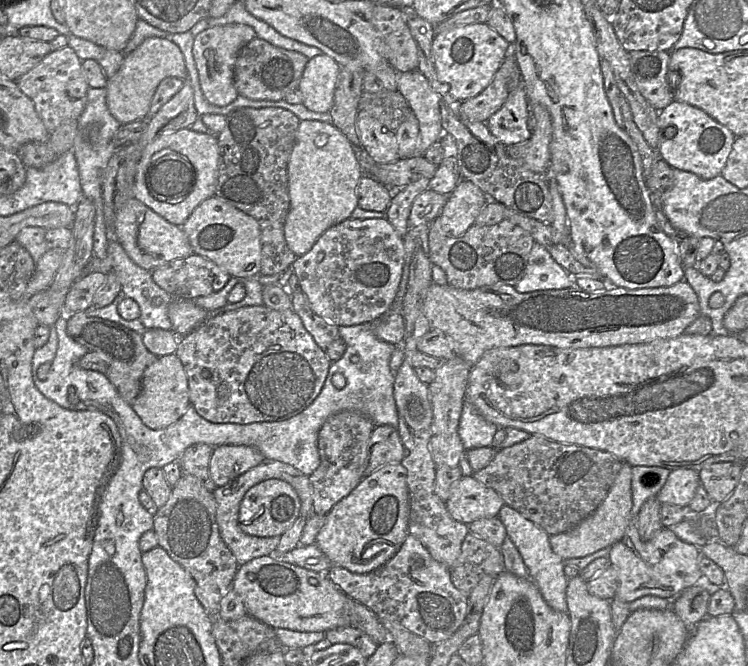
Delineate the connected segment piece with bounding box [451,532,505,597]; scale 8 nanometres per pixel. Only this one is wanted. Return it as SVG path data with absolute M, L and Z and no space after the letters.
M469 532L462 542L459 557L451 567L451 581L468 597L483 576L496 578L503 571L505 565L500 548Z

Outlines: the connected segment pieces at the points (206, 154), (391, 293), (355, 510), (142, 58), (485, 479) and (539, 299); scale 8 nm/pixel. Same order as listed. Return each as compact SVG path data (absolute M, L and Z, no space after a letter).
M191 128L166 133L141 153L133 184L133 196L168 222L182 227L194 210L206 199L215 195L219 177L219 146L217 135L199 133Z
M349 218L326 230L309 252L297 257L294 274L312 310L337 326L374 323L393 306L405 263L403 237L388 219Z
M400 463L388 464L365 476L348 496L332 508L325 516L325 524L314 544L325 554L332 566L342 567L355 574L366 574L383 566L397 553L409 534L408 524L407 471Z
M150 37L135 50L125 55L118 72L108 79L107 106L112 116L122 125L148 119L152 98L160 82L167 77L185 79L188 71L180 48L166 38Z
M539 434L512 446L497 449L493 460L474 472L480 483L495 490L504 503L542 528L549 536L567 532L591 515L604 501L623 462L610 452L576 444L560 443Z
M685 280L672 286L655 288L626 289L608 286L602 291L585 292L570 287L528 293L519 293L514 286L502 283L474 290L432 283L425 297L423 312L431 329L442 331L451 341L456 355L474 366L486 351L499 347L533 344L580 349L644 344L676 338L700 316L700 305L697 294Z

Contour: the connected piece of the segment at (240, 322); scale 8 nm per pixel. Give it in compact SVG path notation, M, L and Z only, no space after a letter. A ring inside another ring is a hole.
M265 305L210 313L203 324L180 338L175 354L188 378L190 403L212 423L290 419L318 397L332 363L292 308L277 311ZM204 369L211 371L210 378L202 377ZM220 384L228 385L228 397L219 396Z

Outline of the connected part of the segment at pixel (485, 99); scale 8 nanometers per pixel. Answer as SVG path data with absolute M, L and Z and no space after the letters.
M513 52L505 56L503 63L496 72L491 83L477 96L462 101L460 115L462 119L469 122L486 123L488 119L496 113L506 102L510 92L521 83L521 72Z

